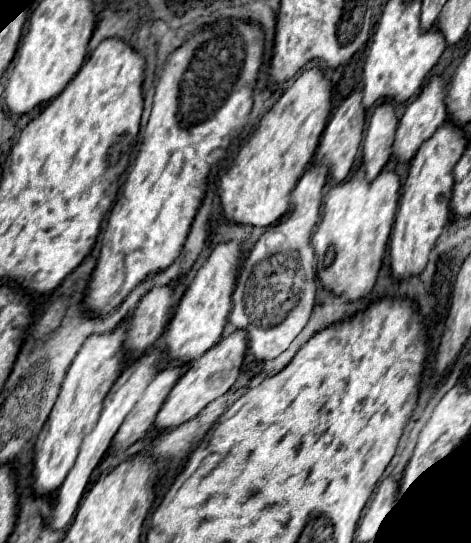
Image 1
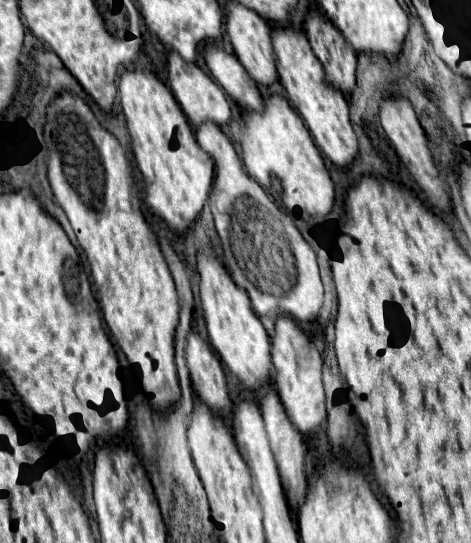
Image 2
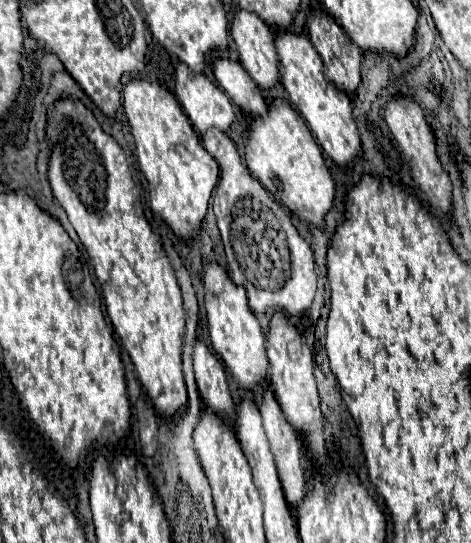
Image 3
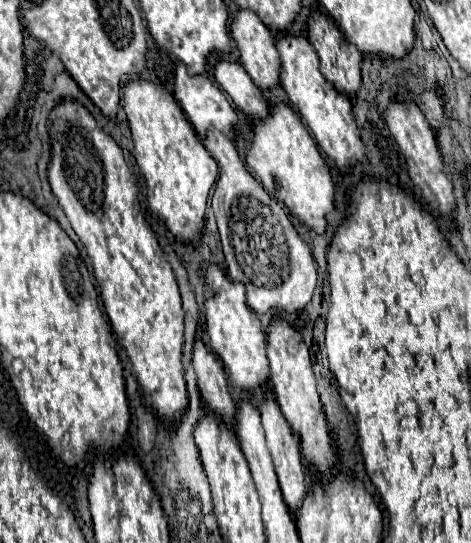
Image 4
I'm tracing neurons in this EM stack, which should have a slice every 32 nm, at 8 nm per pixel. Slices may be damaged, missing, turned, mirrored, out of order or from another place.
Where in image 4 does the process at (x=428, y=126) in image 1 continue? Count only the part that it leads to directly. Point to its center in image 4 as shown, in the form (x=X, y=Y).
(x=260, y=59)

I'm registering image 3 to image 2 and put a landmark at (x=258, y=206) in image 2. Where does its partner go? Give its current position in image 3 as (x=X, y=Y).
(x=260, y=206)

